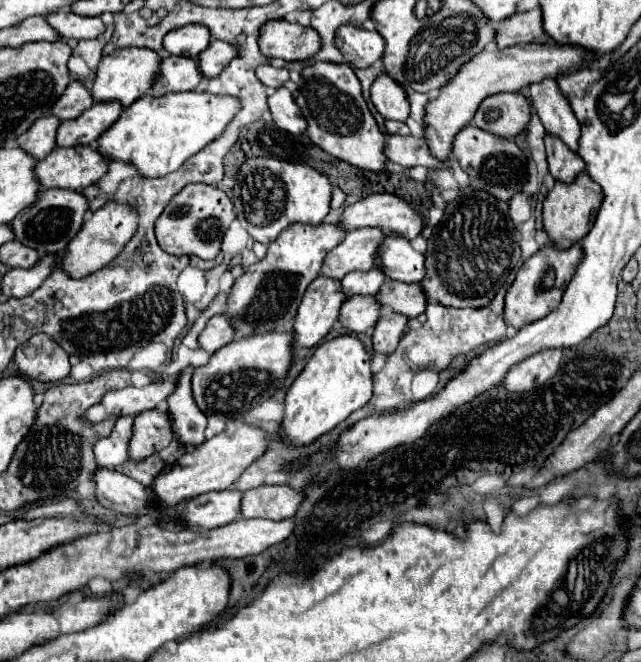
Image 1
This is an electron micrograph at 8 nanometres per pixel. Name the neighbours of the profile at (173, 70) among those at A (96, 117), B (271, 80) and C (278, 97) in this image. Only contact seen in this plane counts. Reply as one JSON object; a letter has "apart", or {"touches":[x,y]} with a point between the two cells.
{"A":"apart","B":"apart","C":"apart"}

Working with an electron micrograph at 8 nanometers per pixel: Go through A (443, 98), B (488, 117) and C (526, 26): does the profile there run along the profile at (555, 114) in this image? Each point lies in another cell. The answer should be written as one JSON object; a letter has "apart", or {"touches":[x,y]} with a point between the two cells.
{"A":{"touches":[540,81]},"B":{"touches":[529,100]},"C":"apart"}

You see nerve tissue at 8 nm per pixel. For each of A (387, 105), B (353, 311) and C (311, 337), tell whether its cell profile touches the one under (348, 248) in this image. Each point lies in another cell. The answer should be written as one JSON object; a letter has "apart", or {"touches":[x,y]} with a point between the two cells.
{"A":"apart","B":"apart","C":{"touches":[328,278]}}

